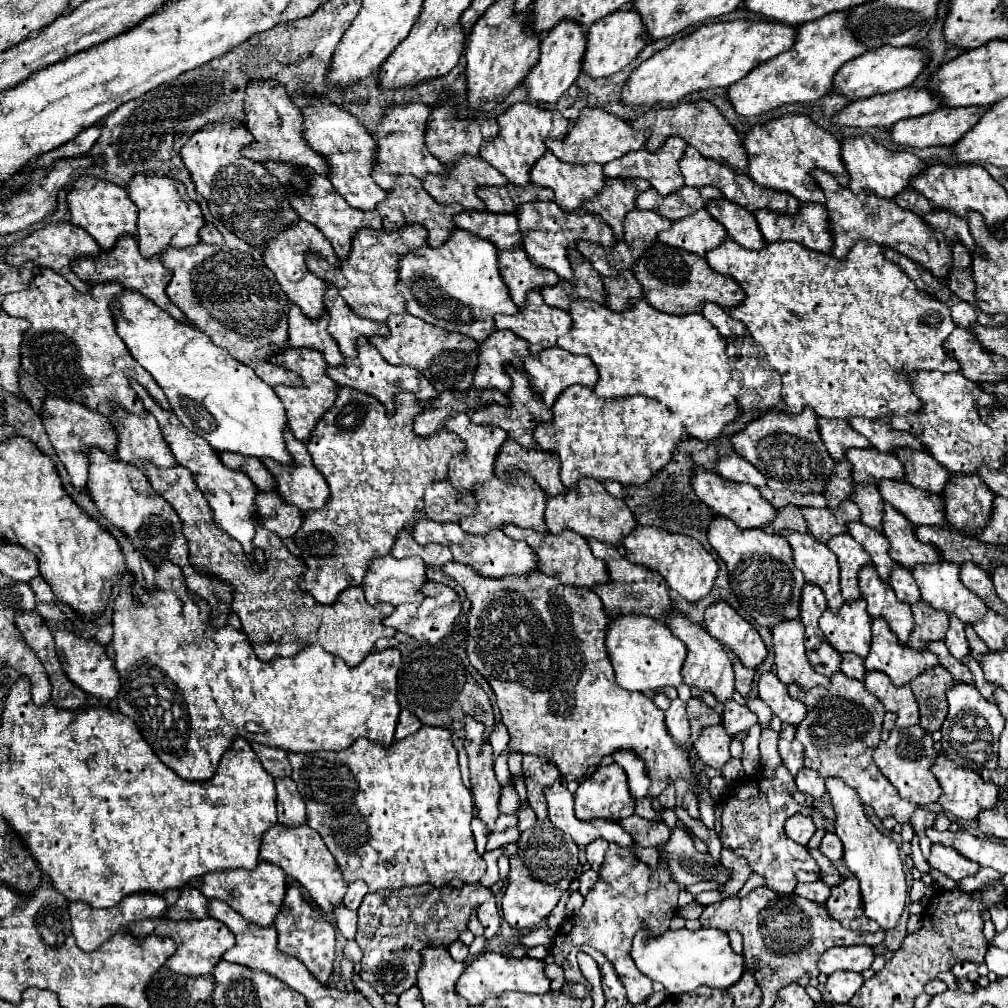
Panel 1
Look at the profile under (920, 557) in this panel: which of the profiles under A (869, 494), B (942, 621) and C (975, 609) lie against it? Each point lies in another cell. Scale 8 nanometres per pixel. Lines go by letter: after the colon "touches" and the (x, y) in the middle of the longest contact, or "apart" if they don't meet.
A: touches (883, 516)
B: apart
C: touches (927, 564)

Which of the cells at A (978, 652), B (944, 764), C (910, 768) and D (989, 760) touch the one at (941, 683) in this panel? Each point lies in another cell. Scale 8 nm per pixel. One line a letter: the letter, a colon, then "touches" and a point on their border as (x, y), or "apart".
A: apart
B: apart
C: touches (924, 728)
D: touches (947, 705)

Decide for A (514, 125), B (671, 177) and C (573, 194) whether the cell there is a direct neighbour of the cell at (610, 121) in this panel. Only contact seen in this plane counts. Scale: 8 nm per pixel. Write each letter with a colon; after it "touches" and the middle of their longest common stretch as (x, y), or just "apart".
A: touches (557, 138)
B: touches (624, 155)
C: touches (570, 163)

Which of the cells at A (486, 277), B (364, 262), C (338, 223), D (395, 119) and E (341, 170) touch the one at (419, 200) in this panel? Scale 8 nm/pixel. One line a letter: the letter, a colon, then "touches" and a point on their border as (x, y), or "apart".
A: touches (444, 243)
B: touches (407, 226)
C: touches (381, 219)
D: touches (403, 175)
E: touches (382, 201)

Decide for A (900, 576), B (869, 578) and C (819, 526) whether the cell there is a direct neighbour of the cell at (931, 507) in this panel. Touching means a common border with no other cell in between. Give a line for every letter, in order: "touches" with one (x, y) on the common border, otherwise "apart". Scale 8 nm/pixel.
A: apart
B: apart
C: apart

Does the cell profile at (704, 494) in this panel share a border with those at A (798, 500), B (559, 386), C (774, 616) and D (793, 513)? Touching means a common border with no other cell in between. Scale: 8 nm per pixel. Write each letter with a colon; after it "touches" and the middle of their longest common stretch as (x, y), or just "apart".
A: touches (766, 500)
B: apart
C: touches (736, 524)
D: touches (772, 521)

